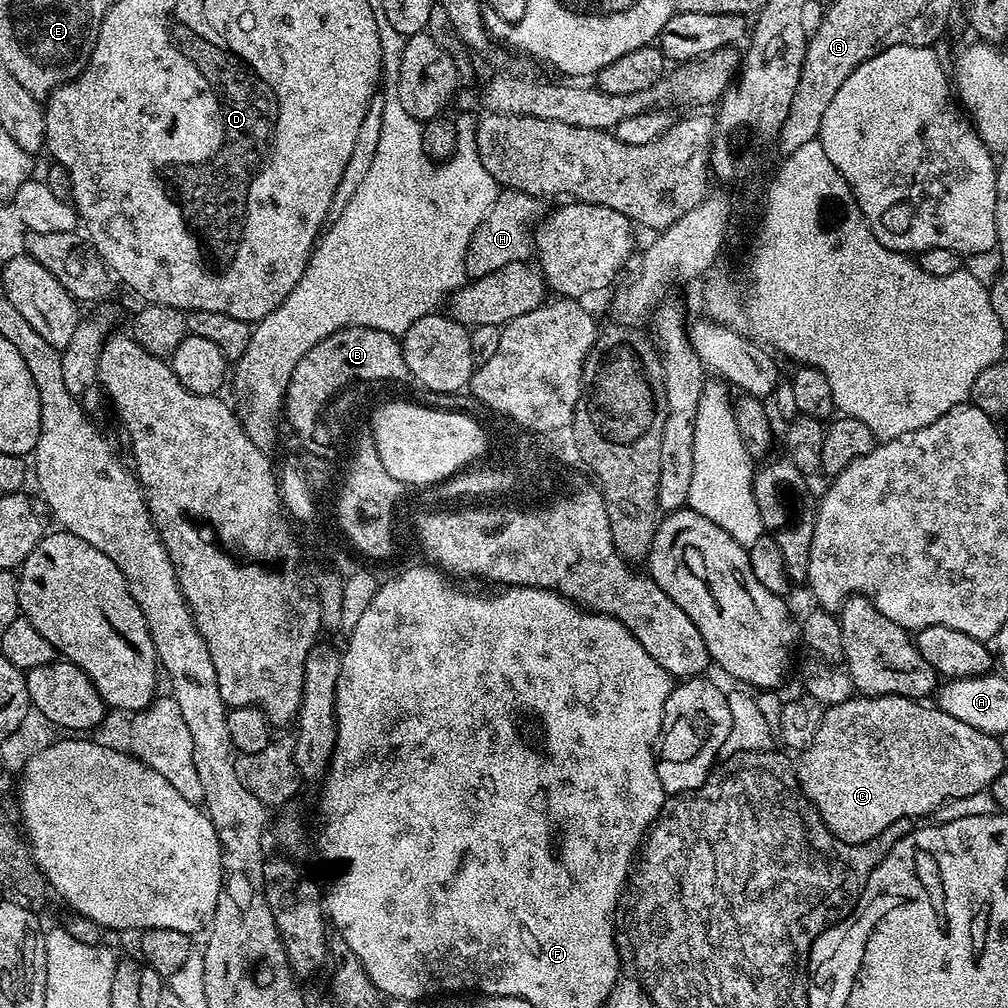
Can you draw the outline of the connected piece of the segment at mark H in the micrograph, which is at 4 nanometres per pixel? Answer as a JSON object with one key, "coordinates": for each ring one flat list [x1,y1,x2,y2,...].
{"coordinates":[[504,190,497,195,494,206,490,206,486,218,482,218,478,230,474,230,470,238,470,246,464,259,465,277,477,280,486,274,494,274,494,270,502,270,502,266,527,261,527,256,533,255,534,240,530,229,537,219,536,204,537,197,528,196,525,192]]}

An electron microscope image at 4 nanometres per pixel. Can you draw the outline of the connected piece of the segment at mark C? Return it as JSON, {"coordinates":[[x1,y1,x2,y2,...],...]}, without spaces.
{"coordinates":[[854,694,849,700,829,704,823,709,823,720,818,726,817,733,813,740,799,753,800,761,796,764,794,779,809,805,814,809,818,819,828,827,836,840,841,845,848,844,867,844,876,836,884,836,887,828,891,824,896,824,899,820,904,820,907,816,926,816,931,817,936,808,942,806,948,800,966,798,970,794,987,789,992,781,1006,770,1006,753,1002,750,1000,743,987,732,974,730,974,726,966,726,966,722,958,722,958,718,950,718,938,706,927,708,927,703,919,700,912,700,909,696,866,696]]}

